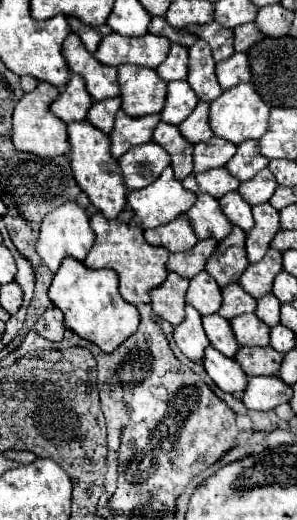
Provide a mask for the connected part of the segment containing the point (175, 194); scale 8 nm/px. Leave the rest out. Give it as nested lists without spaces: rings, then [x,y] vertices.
[[[166,167],[154,183],[128,193],[128,205],[134,211],[132,225],[140,229],[166,225],[168,221],[190,209],[192,203],[194,193],[186,191],[182,183],[174,179],[172,167]]]

